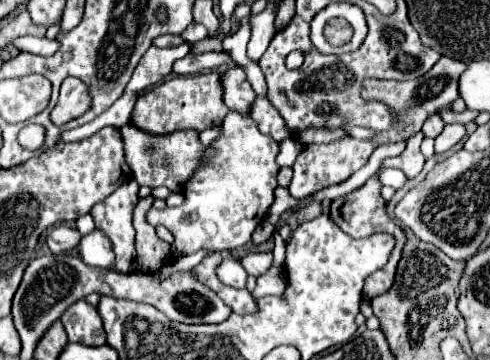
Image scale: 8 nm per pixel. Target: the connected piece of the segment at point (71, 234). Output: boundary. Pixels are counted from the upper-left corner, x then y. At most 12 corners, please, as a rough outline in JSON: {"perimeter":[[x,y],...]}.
{"perimeter":[[54,226],[46,244],[52,254],[72,250],[82,234],[68,226]]}

